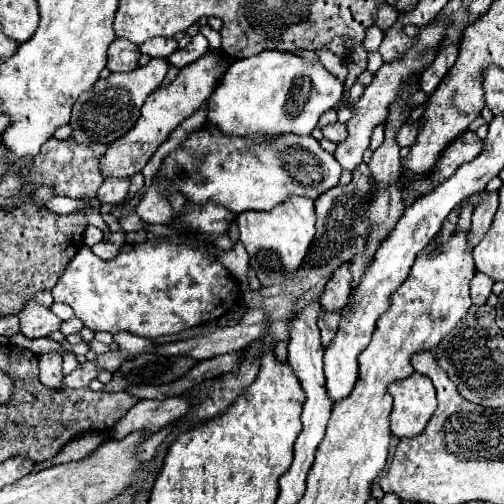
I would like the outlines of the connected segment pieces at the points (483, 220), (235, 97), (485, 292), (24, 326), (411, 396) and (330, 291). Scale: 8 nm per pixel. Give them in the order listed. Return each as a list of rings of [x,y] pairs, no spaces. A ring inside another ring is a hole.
[[[488,192],[484,202],[472,214],[472,228],[468,232],[468,248],[472,250],[488,232],[498,208],[498,192]]]
[[[264,50],[252,58],[232,62],[208,100],[206,120],[226,136],[250,138],[252,142],[264,142],[266,138],[284,134],[310,136],[320,116],[338,108],[342,90],[342,82],[320,62],[306,62],[290,52]]]
[[[476,272],[474,278],[472,278],[472,282],[470,282],[472,302],[474,304],[484,304],[488,300],[488,296],[492,294],[492,286],[494,286],[494,280],[492,278],[488,278],[482,272]]]
[[[28,300],[20,316],[20,332],[28,338],[44,338],[54,330],[60,330],[62,320],[36,300]]]
[[[414,372],[412,376],[388,386],[394,398],[390,412],[390,432],[398,438],[416,436],[424,430],[436,410],[436,392],[432,380]]]
[[[344,264],[330,278],[328,286],[324,288],[324,294],[322,294],[320,304],[326,310],[340,310],[342,306],[346,306],[350,292],[352,292],[352,274],[350,274],[350,266]]]

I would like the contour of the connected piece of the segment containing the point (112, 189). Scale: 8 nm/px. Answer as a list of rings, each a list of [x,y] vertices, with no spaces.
[[[104,178],[104,184],[98,188],[98,200],[102,204],[120,204],[128,194],[130,178]]]

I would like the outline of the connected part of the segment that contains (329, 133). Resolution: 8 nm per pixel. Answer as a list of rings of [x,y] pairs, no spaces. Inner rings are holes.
[[[334,122],[334,124],[326,126],[326,128],[322,128],[322,132],[324,132],[324,138],[326,138],[326,140],[330,140],[330,142],[334,142],[334,144],[344,142],[344,140],[346,140],[346,136],[348,136],[346,126],[344,126],[344,124],[340,124],[340,122]]]

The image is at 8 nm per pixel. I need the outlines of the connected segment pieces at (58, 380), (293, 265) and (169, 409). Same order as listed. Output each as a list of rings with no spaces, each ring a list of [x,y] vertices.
[[[58,352],[40,354],[40,382],[48,388],[60,388],[62,384],[62,356]]]
[[[288,198],[288,202],[276,206],[270,212],[242,212],[236,218],[240,228],[240,240],[250,254],[250,268],[256,272],[262,286],[292,282],[292,276],[304,262],[308,246],[316,234],[314,202],[310,198]]]
[[[176,396],[166,400],[140,400],[116,426],[114,426],[114,438],[120,440],[122,436],[128,436],[130,432],[150,430],[158,432],[162,426],[170,424],[172,420],[178,420],[190,410],[190,398],[188,396]]]

